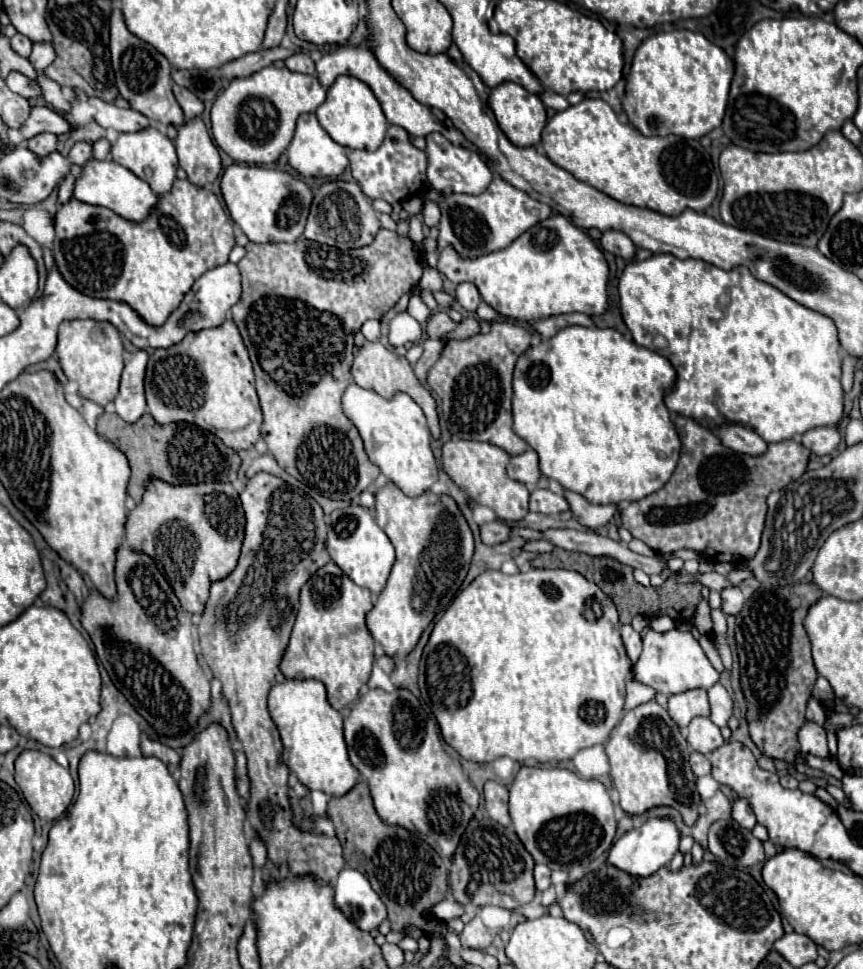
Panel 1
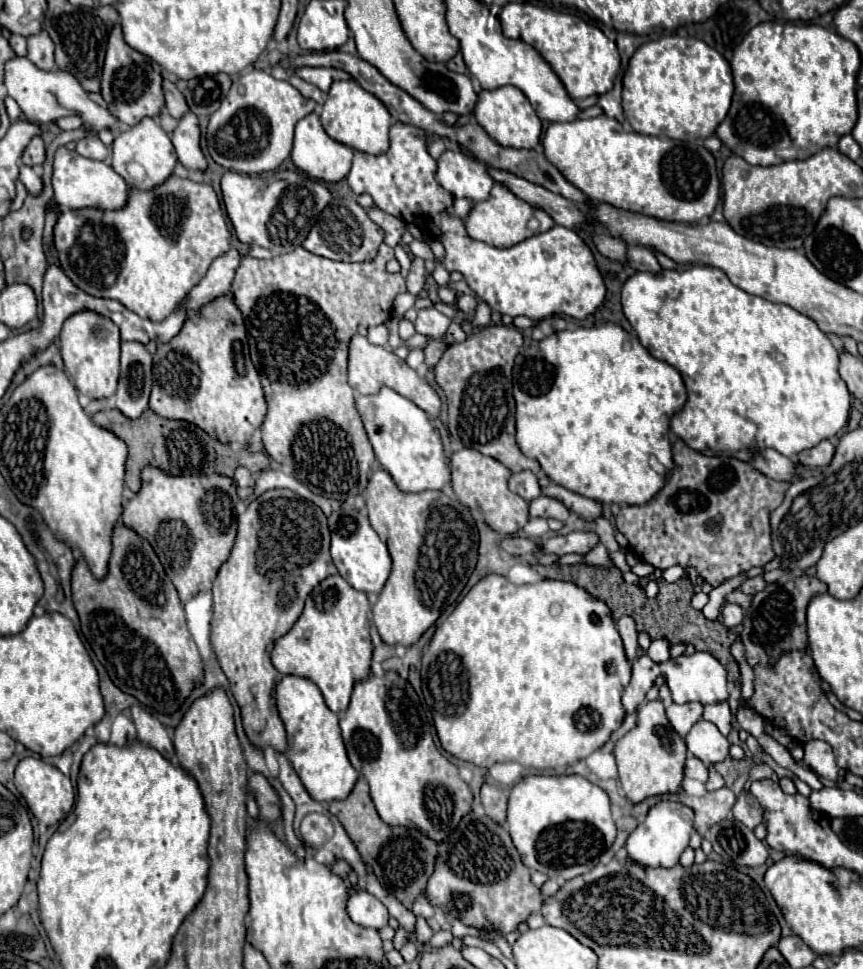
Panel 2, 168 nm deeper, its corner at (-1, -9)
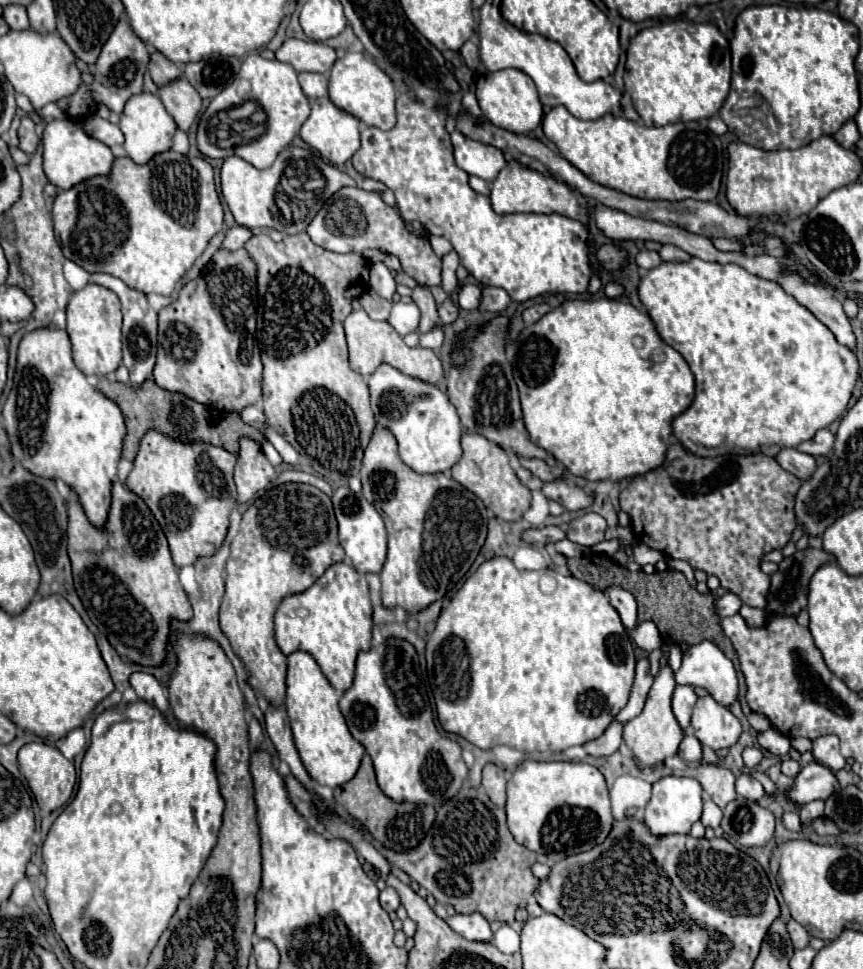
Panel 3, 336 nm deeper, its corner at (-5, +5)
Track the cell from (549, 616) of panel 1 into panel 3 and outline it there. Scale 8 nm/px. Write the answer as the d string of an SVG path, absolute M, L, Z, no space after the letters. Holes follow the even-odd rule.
M490 558L480 568L464 582L464 586L456 592L456 596L450 600L450 604L440 612L438 624L434 632L428 636L426 642L426 662L432 664L434 668L434 702L436 702L436 712L442 728L446 732L460 734L474 746L482 750L490 750L498 744L516 748L520 752L534 752L534 750L566 750L570 746L586 744L608 728L608 724L614 720L614 716L620 712L620 708L626 706L626 700L630 696L630 688L634 682L634 666L636 666L636 656L630 644L630 638L626 634L626 628L618 620L618 612L610 606L606 600L606 594L602 590L596 590L594 586L572 578L572 576L562 576L554 570L540 570L540 572L530 572L530 570L518 570L510 558ZM544 580L550 580L550 584L544 584Z

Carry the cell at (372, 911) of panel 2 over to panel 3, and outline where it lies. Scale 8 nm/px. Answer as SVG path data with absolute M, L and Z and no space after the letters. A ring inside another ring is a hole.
M386 886L382 892L380 892L380 904L386 912L392 912L392 910L398 910L400 906L400 898L398 898L398 892L390 886Z

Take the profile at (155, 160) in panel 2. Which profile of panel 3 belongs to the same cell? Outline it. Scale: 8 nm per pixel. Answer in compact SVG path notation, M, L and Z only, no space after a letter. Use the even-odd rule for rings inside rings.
M140 92L140 94L134 94L126 102L124 112L122 112L122 120L120 120L120 130L126 136L126 142L124 142L126 154L136 164L146 164L154 154L164 152L164 150L170 148L172 136L174 136L174 130L176 130L176 122L166 112L162 100L156 94L152 94L152 92Z

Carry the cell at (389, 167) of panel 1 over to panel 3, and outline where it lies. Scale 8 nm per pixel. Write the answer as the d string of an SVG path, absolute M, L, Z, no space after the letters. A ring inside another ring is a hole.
M402 82L398 86L396 112L398 122L392 130L380 130L374 126L366 126L362 134L362 146L352 156L354 168L366 178L384 182L390 190L394 190L398 212L406 222L418 220L424 224L428 234L444 236L452 242L454 250L460 256L462 266L470 272L470 276L482 286L498 286L504 288L512 300L526 302L540 294L548 292L570 292L580 294L588 288L592 270L588 264L588 230L584 224L570 220L560 214L496 214L490 206L490 198L474 192L468 184L468 174L454 164L450 134L446 132L446 106L440 106L442 94L434 88L426 88L424 84L412 86L410 82Z

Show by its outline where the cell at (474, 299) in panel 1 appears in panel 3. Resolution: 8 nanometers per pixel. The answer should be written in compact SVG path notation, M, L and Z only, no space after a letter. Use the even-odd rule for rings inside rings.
M466 282L466 284L460 288L458 304L460 304L464 310L474 310L474 308L478 308L480 298L482 298L480 286L476 286L474 282Z

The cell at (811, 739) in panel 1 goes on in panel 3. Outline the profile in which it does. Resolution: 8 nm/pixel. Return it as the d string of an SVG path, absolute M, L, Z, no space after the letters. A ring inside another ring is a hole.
M820 736L818 740L814 740L814 748L812 748L814 760L826 768L830 768L832 772L838 772L846 766L844 756L840 754L838 748L838 738L836 736Z

